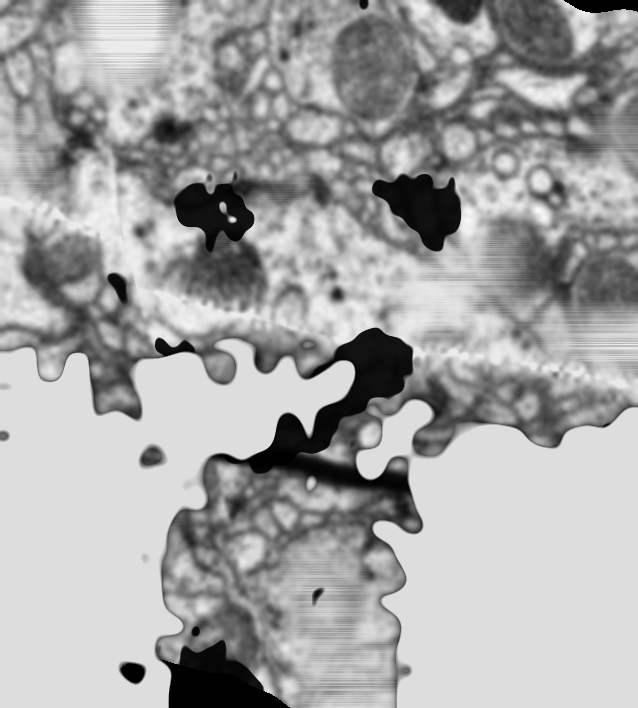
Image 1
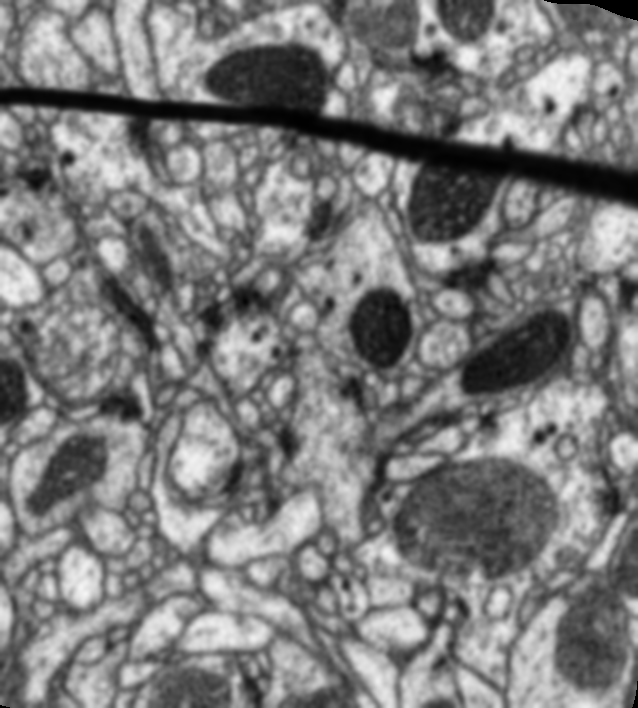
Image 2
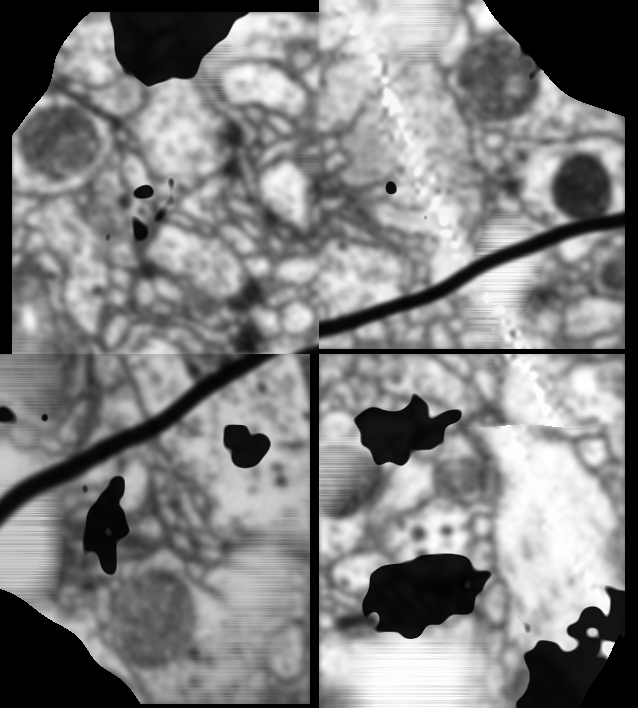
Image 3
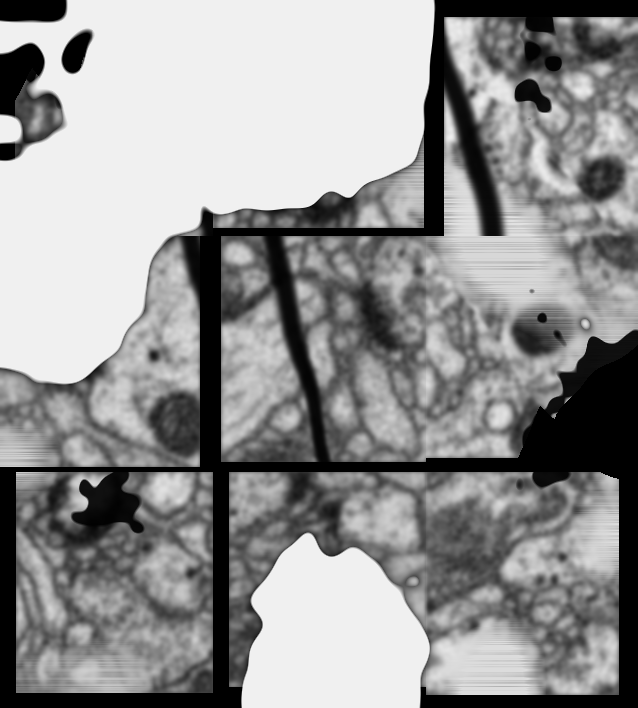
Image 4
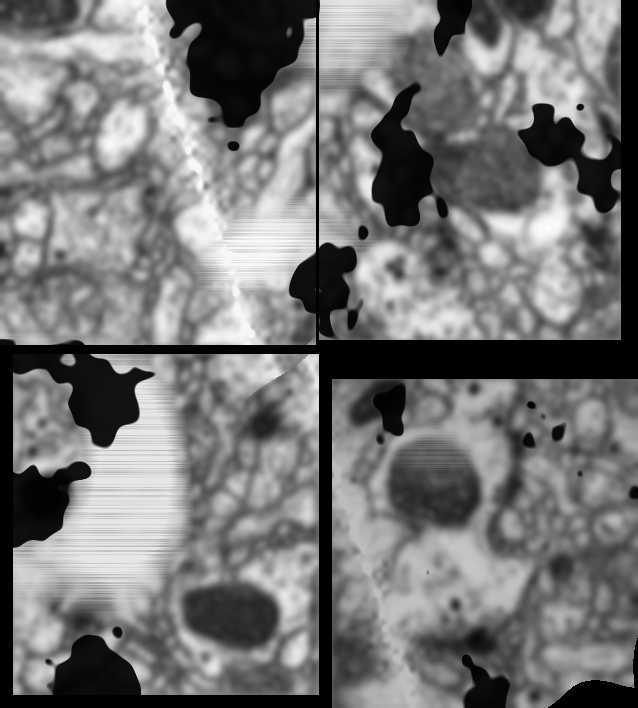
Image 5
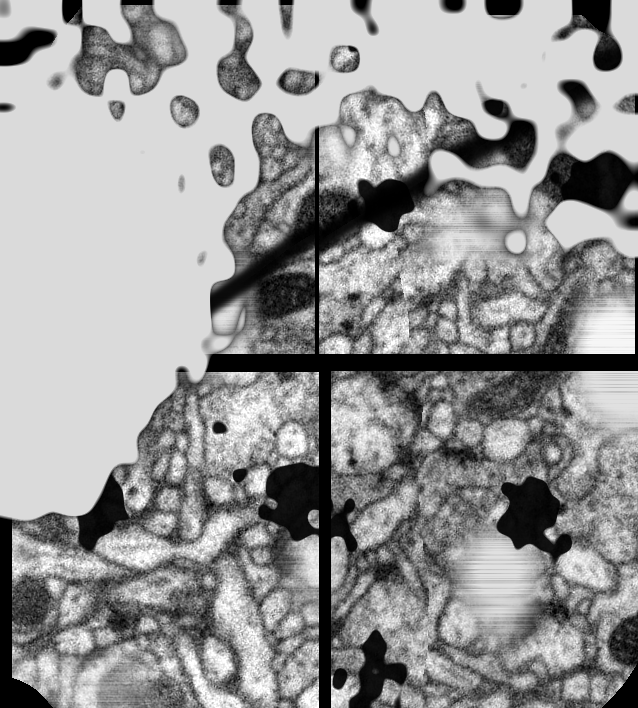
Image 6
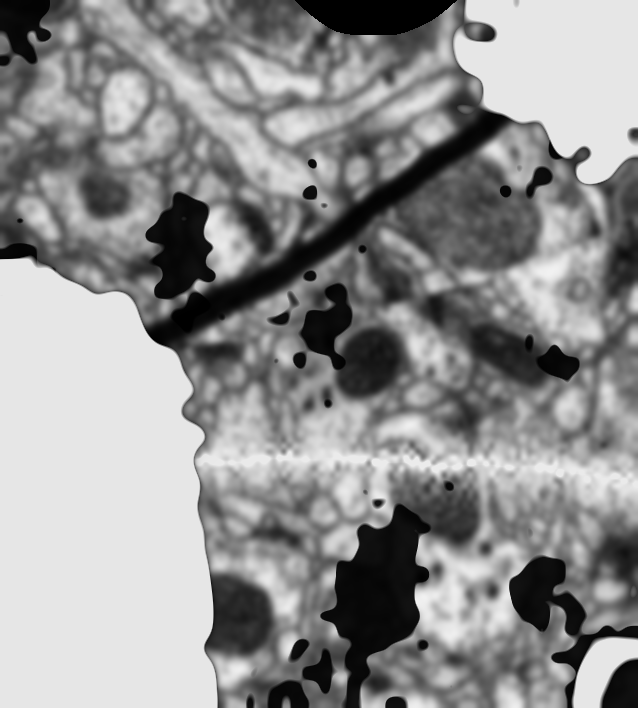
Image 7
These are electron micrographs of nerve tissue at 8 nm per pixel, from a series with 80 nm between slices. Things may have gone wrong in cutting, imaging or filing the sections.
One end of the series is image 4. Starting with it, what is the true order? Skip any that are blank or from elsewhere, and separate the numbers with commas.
4, 3, 1, 5, 6, 7, 2

